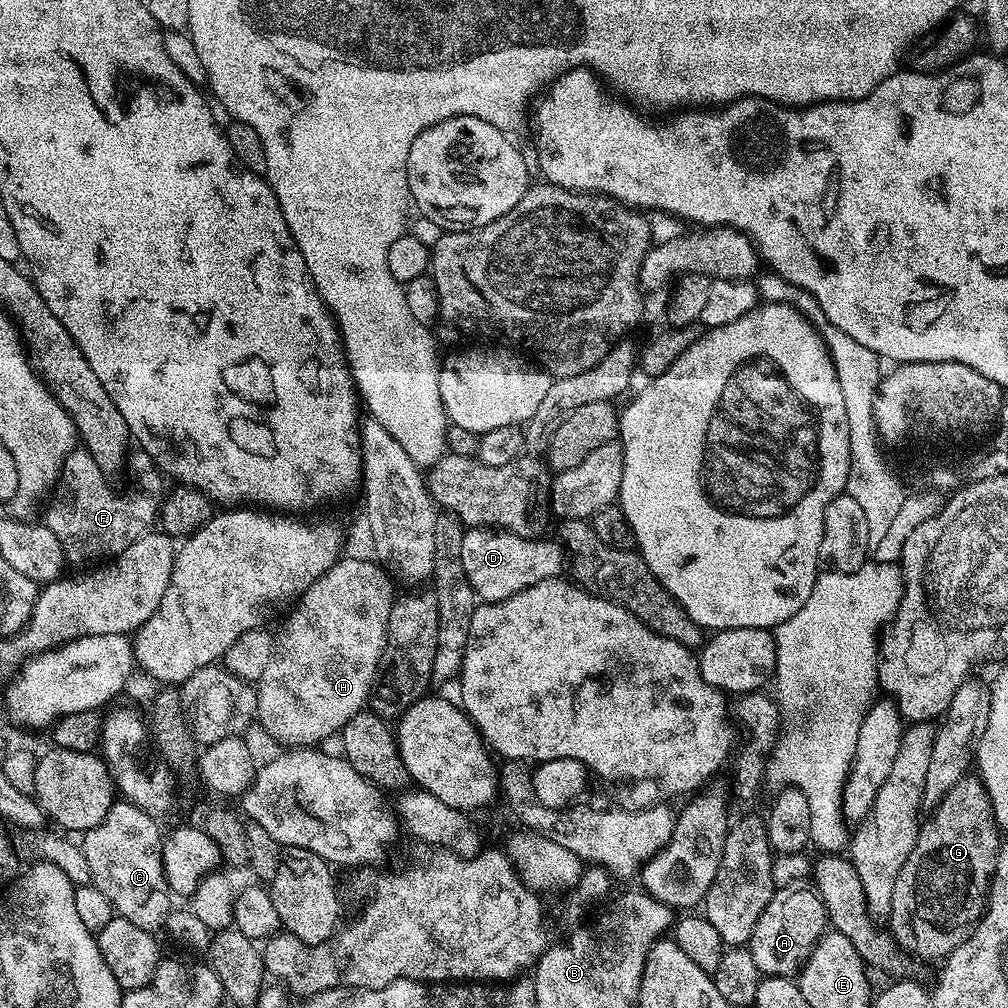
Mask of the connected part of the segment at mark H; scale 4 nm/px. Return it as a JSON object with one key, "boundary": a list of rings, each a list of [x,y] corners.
{"boundary":[[[341,557],[336,562],[334,567],[331,567],[326,574],[320,576],[308,587],[300,599],[296,602],[295,606],[291,609],[290,615],[285,624],[284,632],[279,635],[276,644],[276,653],[271,662],[268,664],[265,671],[262,673],[261,678],[256,683],[257,696],[259,698],[259,706],[257,708],[257,721],[261,723],[267,734],[280,745],[286,748],[303,747],[312,748],[316,744],[332,734],[337,735],[343,731],[346,722],[354,716],[354,714],[363,711],[369,700],[371,699],[373,690],[379,679],[380,666],[383,663],[385,642],[388,637],[388,628],[390,620],[390,610],[396,601],[396,593],[394,594],[395,583],[391,575],[379,565],[377,561],[364,560],[362,558],[347,558]]]}

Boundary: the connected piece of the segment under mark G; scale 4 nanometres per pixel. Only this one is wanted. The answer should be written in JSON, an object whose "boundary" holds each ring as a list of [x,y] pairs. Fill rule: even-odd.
{"boundary":[[[976,774],[964,775],[951,786],[940,804],[921,825],[910,858],[894,882],[888,930],[901,951],[914,958],[918,956],[942,960],[970,936],[975,923],[983,915],[1001,843],[1002,836],[993,817],[992,803],[984,789],[984,781]]]}

